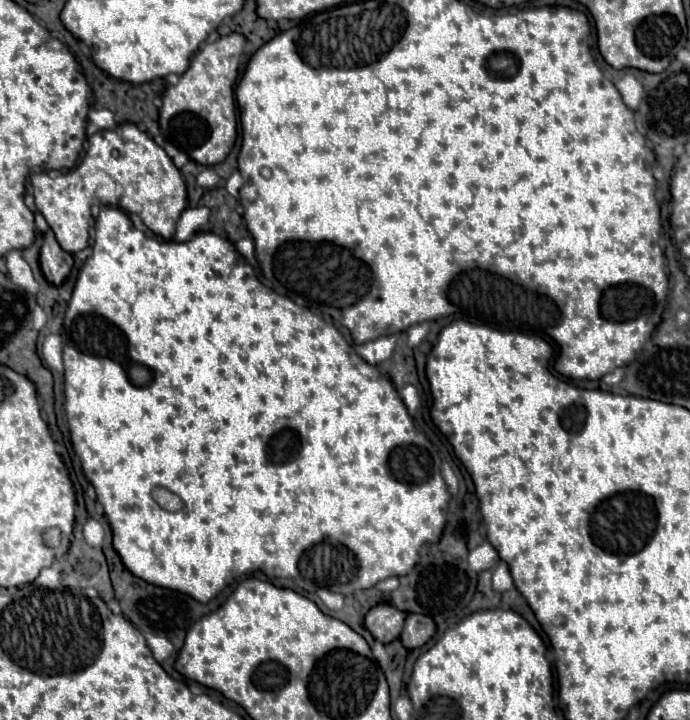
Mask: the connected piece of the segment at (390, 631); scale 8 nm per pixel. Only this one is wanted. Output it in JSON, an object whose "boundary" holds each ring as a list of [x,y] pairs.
{"boundary":[[[378,604],[366,614],[366,628],[372,632],[376,640],[380,640],[382,644],[388,644],[400,636],[404,618],[406,614],[396,610],[394,606]]]}

